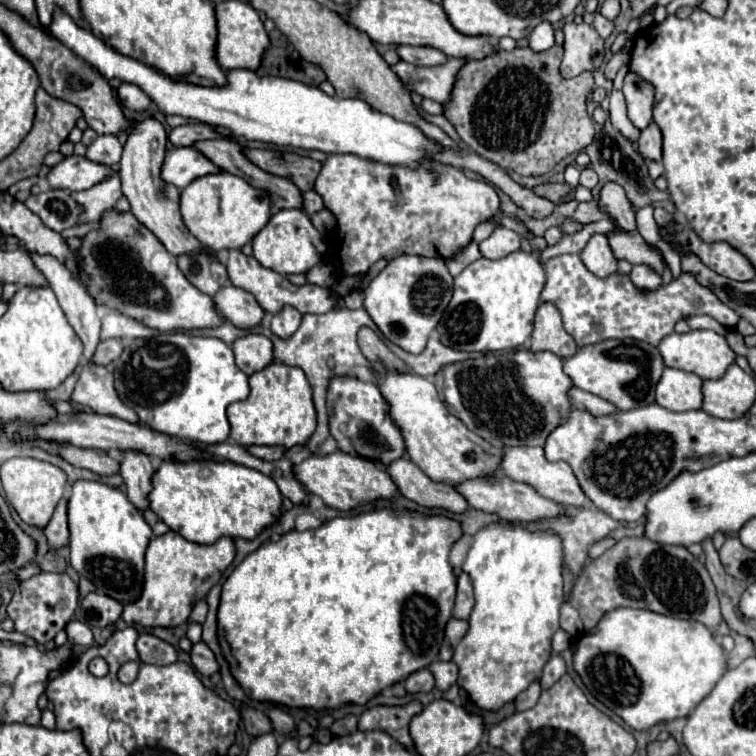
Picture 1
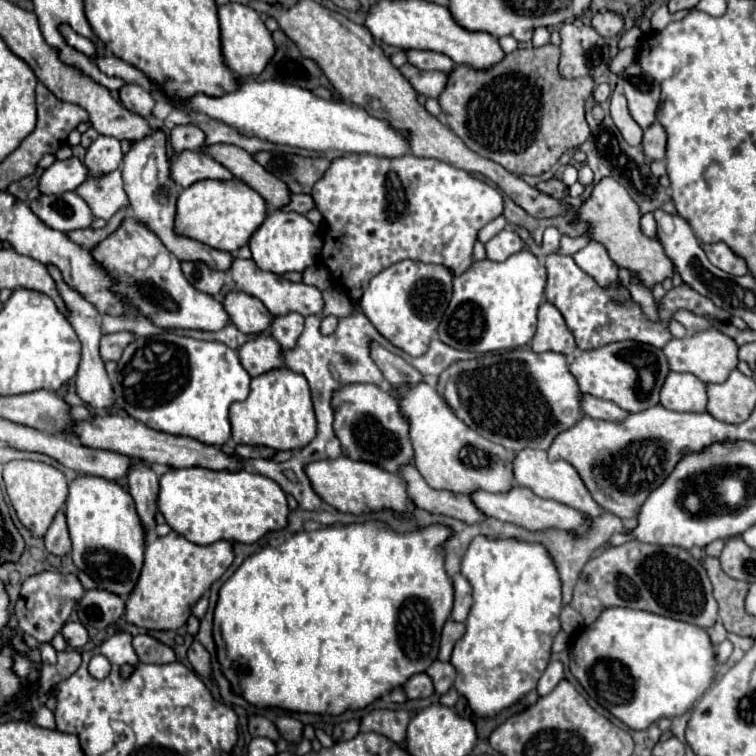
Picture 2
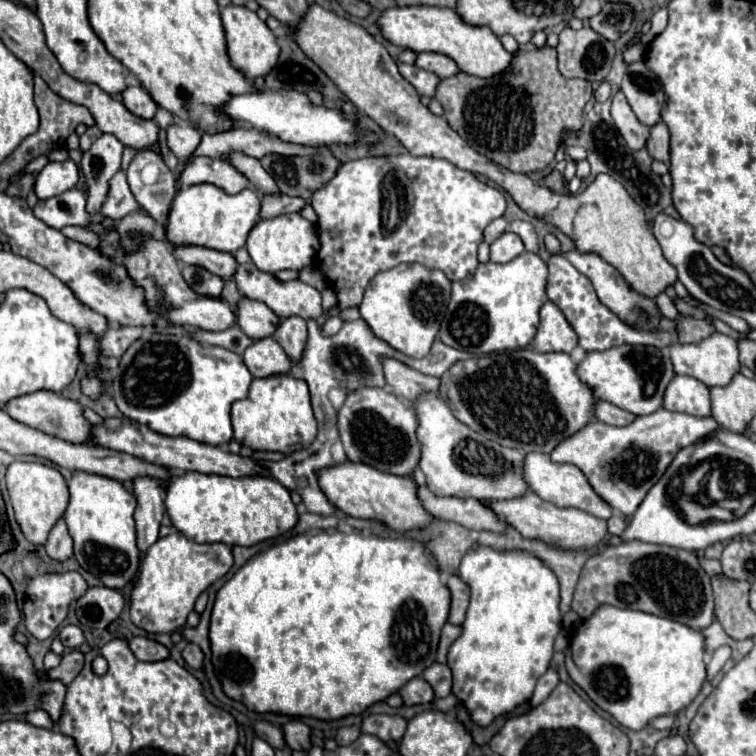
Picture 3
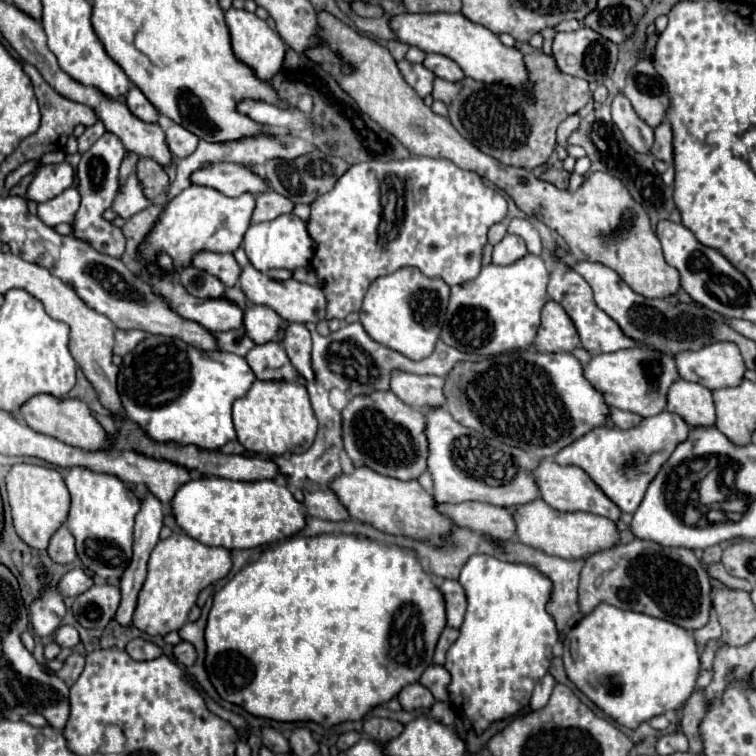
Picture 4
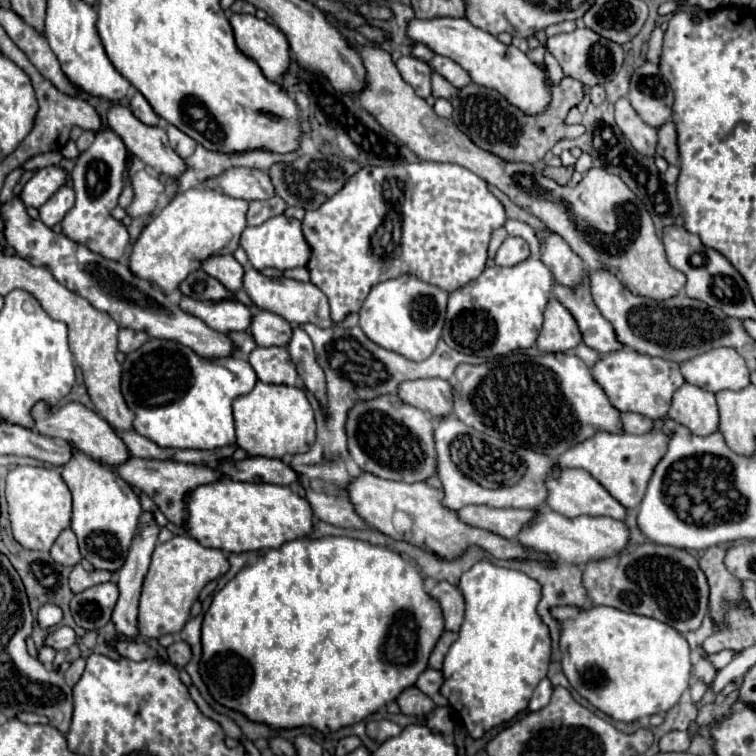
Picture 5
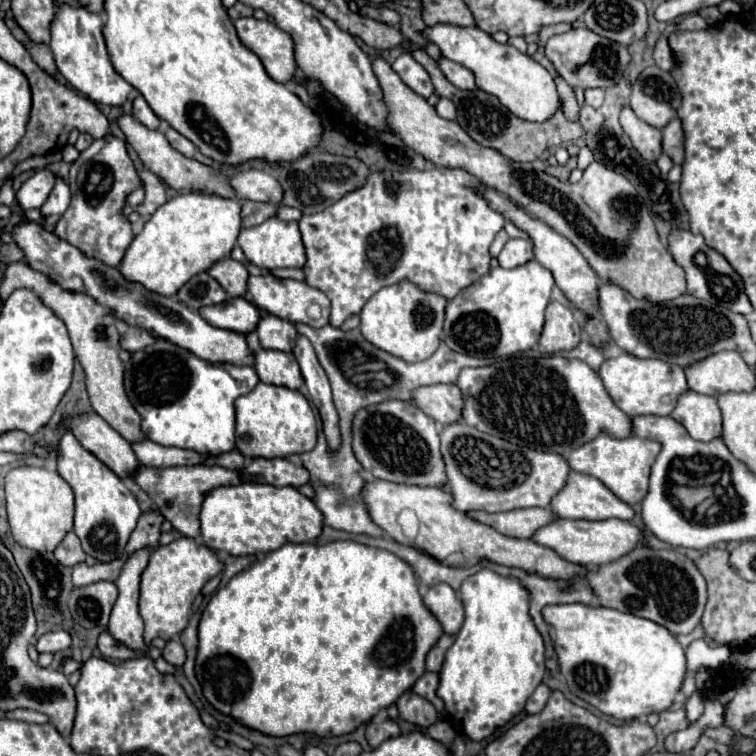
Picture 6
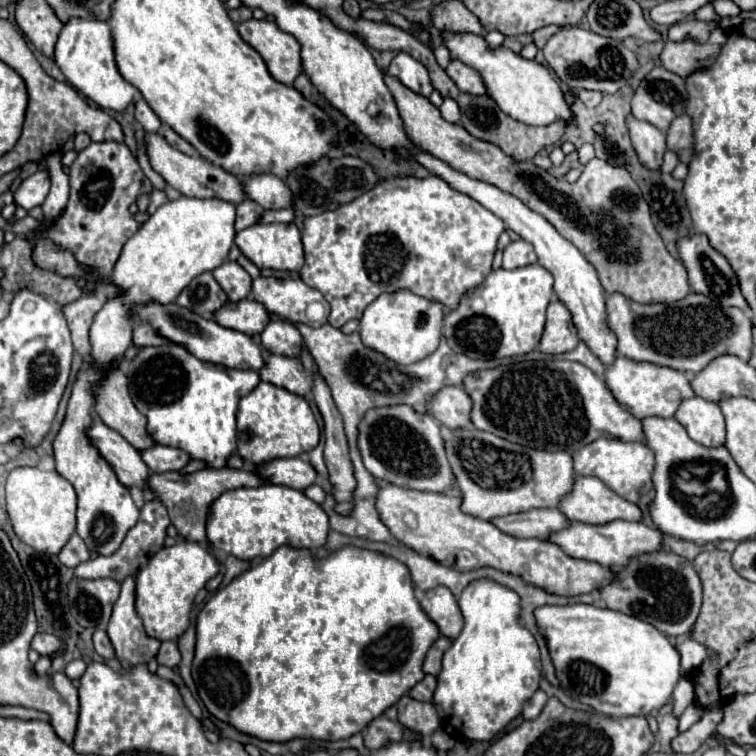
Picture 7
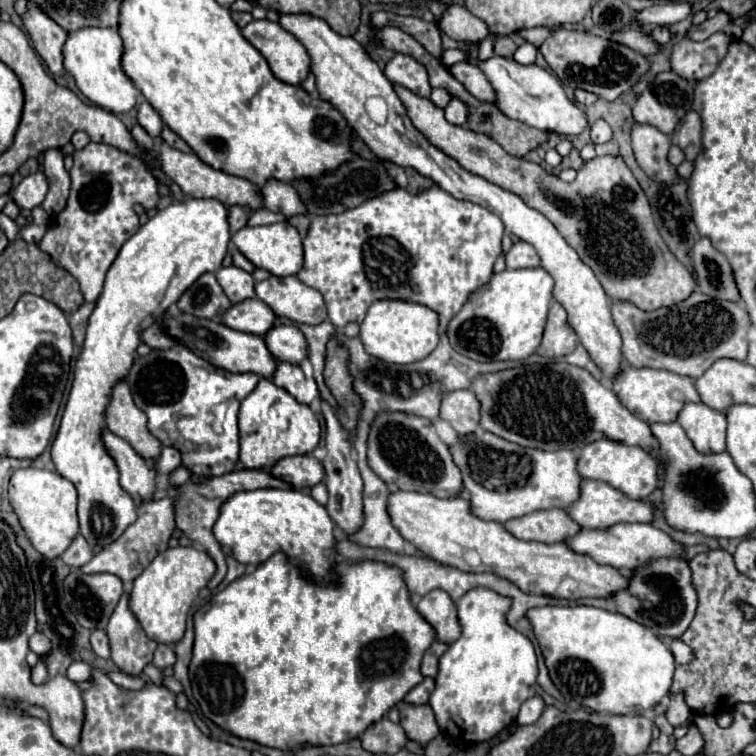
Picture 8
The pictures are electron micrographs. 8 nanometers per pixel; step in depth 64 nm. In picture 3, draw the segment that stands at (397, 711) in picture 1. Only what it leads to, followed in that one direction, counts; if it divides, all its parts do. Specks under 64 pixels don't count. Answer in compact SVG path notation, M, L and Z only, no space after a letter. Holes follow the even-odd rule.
M370 714L362 720L362 732L374 734L388 744L398 744L406 732L406 720L398 714Z

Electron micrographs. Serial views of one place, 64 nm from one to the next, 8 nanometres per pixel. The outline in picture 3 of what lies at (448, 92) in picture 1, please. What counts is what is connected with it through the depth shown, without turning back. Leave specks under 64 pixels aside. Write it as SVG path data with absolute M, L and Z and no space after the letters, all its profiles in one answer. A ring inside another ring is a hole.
M398 64L398 68L400 68L400 74L418 90L420 96L428 96L428 98L434 96L436 86L440 84L440 78L436 74L420 70L418 66L412 66L412 64Z

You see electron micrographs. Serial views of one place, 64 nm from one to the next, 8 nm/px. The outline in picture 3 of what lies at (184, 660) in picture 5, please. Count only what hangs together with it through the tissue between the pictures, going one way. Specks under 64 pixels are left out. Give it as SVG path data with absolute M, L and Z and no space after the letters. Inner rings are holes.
M188 644L188 646L184 648L182 656L184 656L184 660L186 660L186 664L188 664L190 668L194 668L194 670L200 670L200 668L202 668L204 652L200 650L198 644Z

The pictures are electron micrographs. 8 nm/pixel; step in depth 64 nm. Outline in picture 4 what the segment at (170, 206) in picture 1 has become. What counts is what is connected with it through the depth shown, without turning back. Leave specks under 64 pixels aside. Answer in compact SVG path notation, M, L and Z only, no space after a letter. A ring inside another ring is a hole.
M140 158L136 164L136 178L142 184L142 192L148 200L154 202L154 198L158 194L166 194L168 192L168 184L170 178L164 170L164 166L160 166L158 162L154 162L152 158ZM198 252L192 258L192 266L220 278L226 286L234 286L240 278L240 266L232 254L216 254L216 252Z

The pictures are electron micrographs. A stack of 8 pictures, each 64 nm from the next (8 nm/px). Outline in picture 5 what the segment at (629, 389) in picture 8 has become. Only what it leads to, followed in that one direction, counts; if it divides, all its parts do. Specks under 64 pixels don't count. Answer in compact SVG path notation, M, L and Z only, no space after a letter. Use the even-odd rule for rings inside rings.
M624 348L602 356L592 366L592 378L602 386L610 404L620 412L638 412L646 418L664 418L672 400L672 390L684 382L680 366L672 360L640 354L632 348Z

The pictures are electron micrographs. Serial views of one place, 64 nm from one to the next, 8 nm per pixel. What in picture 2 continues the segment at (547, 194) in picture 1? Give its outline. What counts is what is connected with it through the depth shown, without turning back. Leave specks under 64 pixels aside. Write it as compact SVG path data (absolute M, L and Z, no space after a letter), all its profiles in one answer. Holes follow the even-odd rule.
M556 178L546 180L546 182L540 182L536 188L538 188L540 192L556 198L556 200L562 200L562 198L568 194L568 186L566 186L562 180L556 180Z

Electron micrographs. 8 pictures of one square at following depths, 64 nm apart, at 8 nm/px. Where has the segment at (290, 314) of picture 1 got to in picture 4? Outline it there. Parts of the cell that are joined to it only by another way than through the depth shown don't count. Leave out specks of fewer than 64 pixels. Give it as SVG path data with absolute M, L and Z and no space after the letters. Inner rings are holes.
M288 322L282 338L282 346L300 376L312 378L312 366L308 366L308 354L312 350L310 332L302 322Z

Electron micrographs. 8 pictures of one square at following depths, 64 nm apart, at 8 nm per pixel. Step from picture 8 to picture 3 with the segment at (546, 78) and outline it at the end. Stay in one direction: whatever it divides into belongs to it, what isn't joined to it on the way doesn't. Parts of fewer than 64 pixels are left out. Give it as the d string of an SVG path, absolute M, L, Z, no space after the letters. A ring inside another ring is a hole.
M394 6L380 12L376 24L380 34L390 44L410 48L414 52L446 54L458 64L460 70L468 70L468 74L480 74L480 78L488 78L488 74L500 74L500 70L508 70L508 58L512 58L512 54L504 50L492 30L466 24L452 8Z

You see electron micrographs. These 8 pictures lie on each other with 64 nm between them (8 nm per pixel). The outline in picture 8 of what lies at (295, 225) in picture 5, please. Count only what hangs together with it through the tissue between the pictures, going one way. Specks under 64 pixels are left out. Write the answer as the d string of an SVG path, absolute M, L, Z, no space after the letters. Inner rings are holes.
M288 222L270 224L270 226L246 226L244 230L238 230L232 236L232 242L238 246L238 250L256 266L272 272L274 276L290 276L298 274L302 268L302 238L298 236L298 230L290 226Z

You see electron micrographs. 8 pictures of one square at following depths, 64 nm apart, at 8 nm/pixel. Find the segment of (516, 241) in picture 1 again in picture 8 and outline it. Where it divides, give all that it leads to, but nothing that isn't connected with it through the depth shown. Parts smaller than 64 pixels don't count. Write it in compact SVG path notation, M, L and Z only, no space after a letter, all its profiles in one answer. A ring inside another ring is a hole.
M514 242L512 248L506 252L506 268L516 270L516 268L534 268L540 266L540 258L534 250L532 244L528 242Z

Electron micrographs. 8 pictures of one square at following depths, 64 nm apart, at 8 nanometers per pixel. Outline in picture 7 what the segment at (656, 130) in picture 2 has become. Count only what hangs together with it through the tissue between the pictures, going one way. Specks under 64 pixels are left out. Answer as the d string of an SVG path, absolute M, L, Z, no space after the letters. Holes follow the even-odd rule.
M686 114L674 118L674 122L670 124L666 132L666 146L668 150L678 154L680 162L684 164L690 162L692 158L692 120Z

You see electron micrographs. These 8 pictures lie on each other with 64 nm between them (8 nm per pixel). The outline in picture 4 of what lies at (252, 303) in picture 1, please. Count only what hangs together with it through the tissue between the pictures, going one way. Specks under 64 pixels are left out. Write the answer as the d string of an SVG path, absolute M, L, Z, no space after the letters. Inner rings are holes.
M250 304L244 310L242 324L244 324L246 334L256 344L270 342L270 340L278 340L280 342L280 334L284 334L284 320L268 306Z

